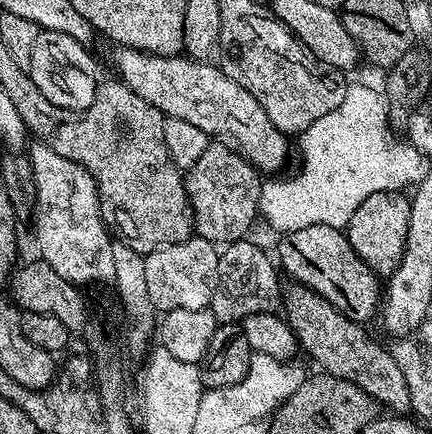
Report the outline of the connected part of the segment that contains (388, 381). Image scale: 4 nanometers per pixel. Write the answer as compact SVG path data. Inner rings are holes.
M291 282L289 286L282 292L281 306L284 308L286 322L294 331L297 346L301 350L303 347L322 366L319 368L325 374L335 375L344 381L352 381L352 385L356 385L361 391L368 393L368 397L372 397L374 402L381 405L385 410L387 407L390 411L402 411L398 413L409 412L408 381L404 381L404 373L400 373L400 365L396 365L393 354L387 348L385 351L384 348L373 343L365 331L367 328L363 324L344 317L344 313L340 313L340 309L336 309L331 303L324 301L324 297L320 297L320 293L308 289L302 283Z

